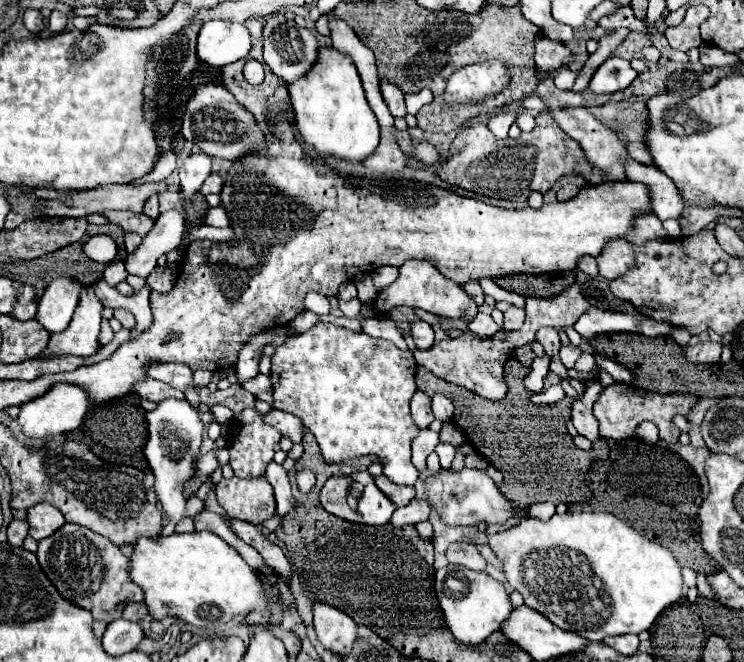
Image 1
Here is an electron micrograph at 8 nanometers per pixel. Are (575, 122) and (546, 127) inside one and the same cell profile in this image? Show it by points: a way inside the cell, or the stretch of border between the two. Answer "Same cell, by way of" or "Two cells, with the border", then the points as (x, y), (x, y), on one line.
Two cells, with the border (550, 109), (560, 129), (563, 129), (572, 139), (578, 142), (588, 163), (595, 170), (601, 172), (606, 181)

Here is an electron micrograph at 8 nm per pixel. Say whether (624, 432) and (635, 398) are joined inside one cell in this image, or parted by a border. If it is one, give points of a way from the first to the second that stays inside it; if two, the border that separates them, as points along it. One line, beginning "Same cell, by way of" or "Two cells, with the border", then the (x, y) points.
Same cell, by way of (624, 425)

